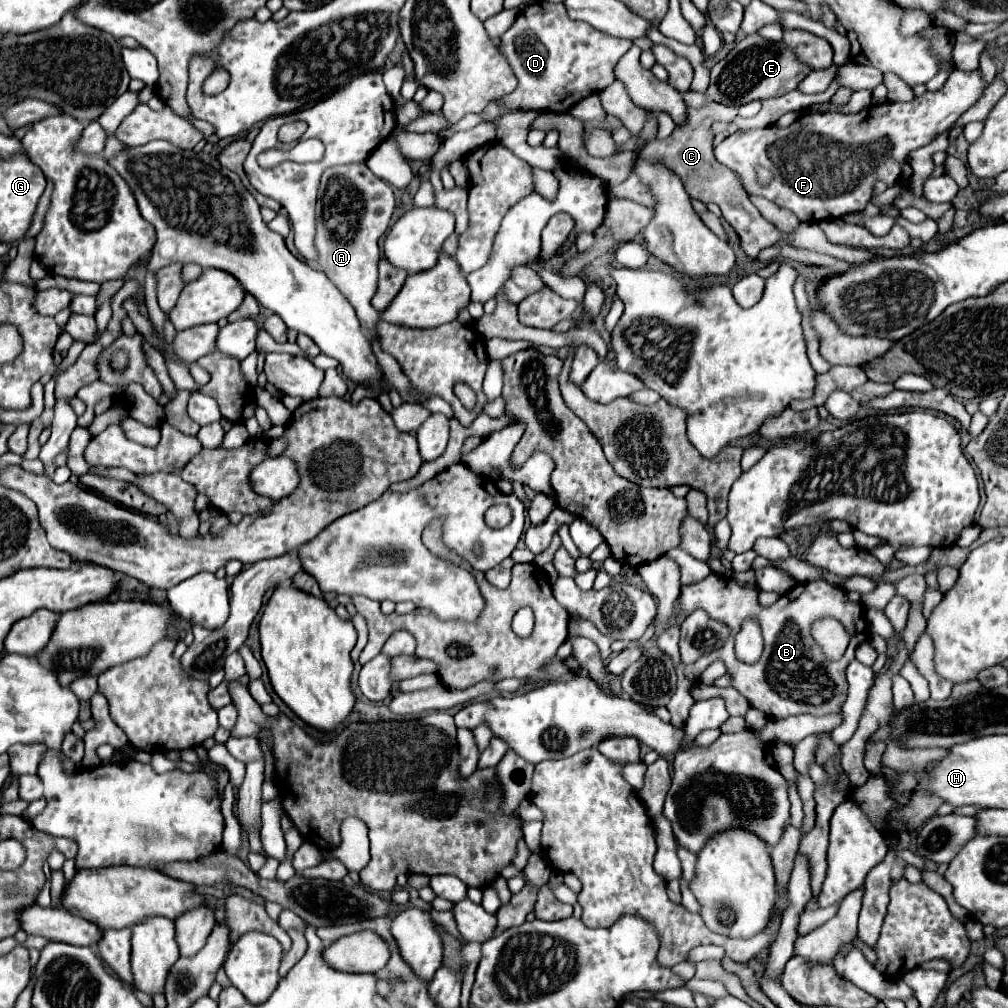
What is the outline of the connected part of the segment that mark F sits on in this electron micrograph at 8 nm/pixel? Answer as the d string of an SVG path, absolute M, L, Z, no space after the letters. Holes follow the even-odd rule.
M955 68L939 92L925 92L915 96L913 102L879 104L857 114L803 114L787 128L767 126L747 130L745 134L731 134L715 148L715 158L739 176L749 194L763 196L791 210L801 222L843 218L867 206L875 180L885 180L887 186L893 186L901 178L901 162L905 162L907 154L951 130L983 96L987 86L981 70L963 72ZM757 164L773 172L771 184L757 184Z

